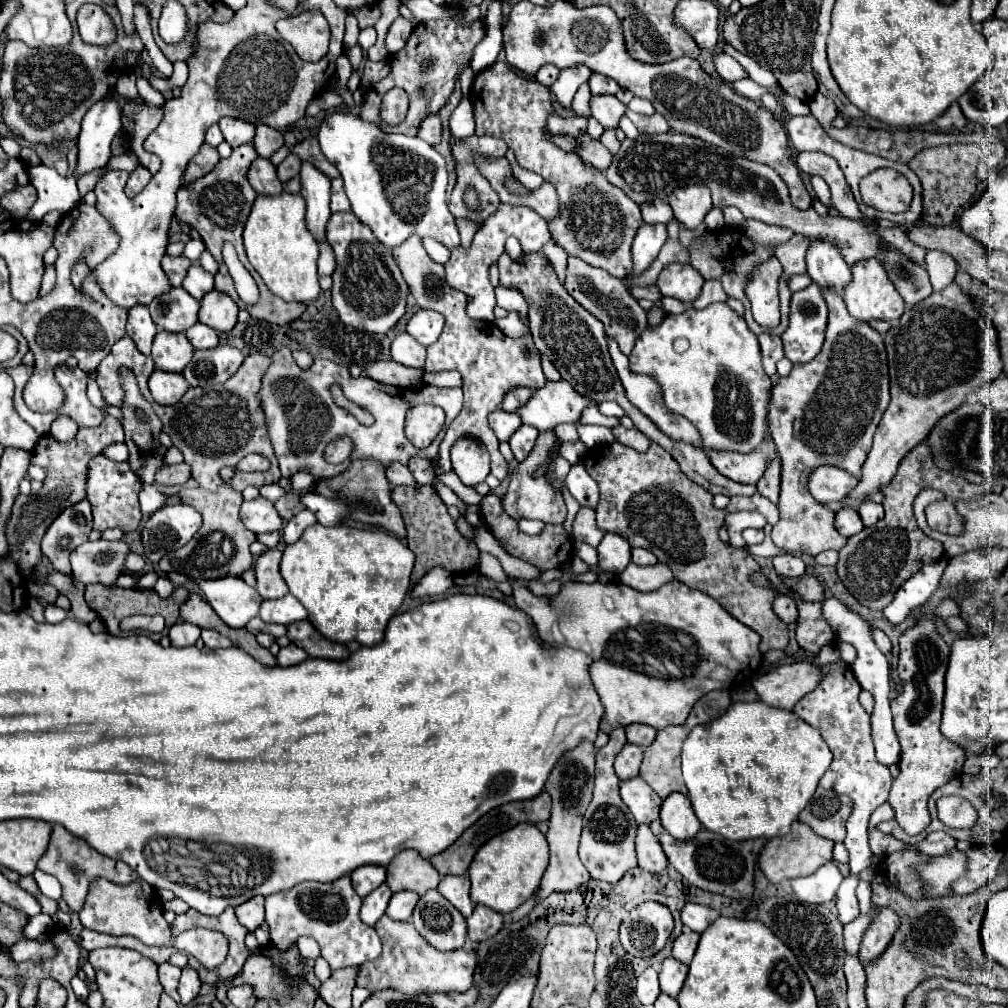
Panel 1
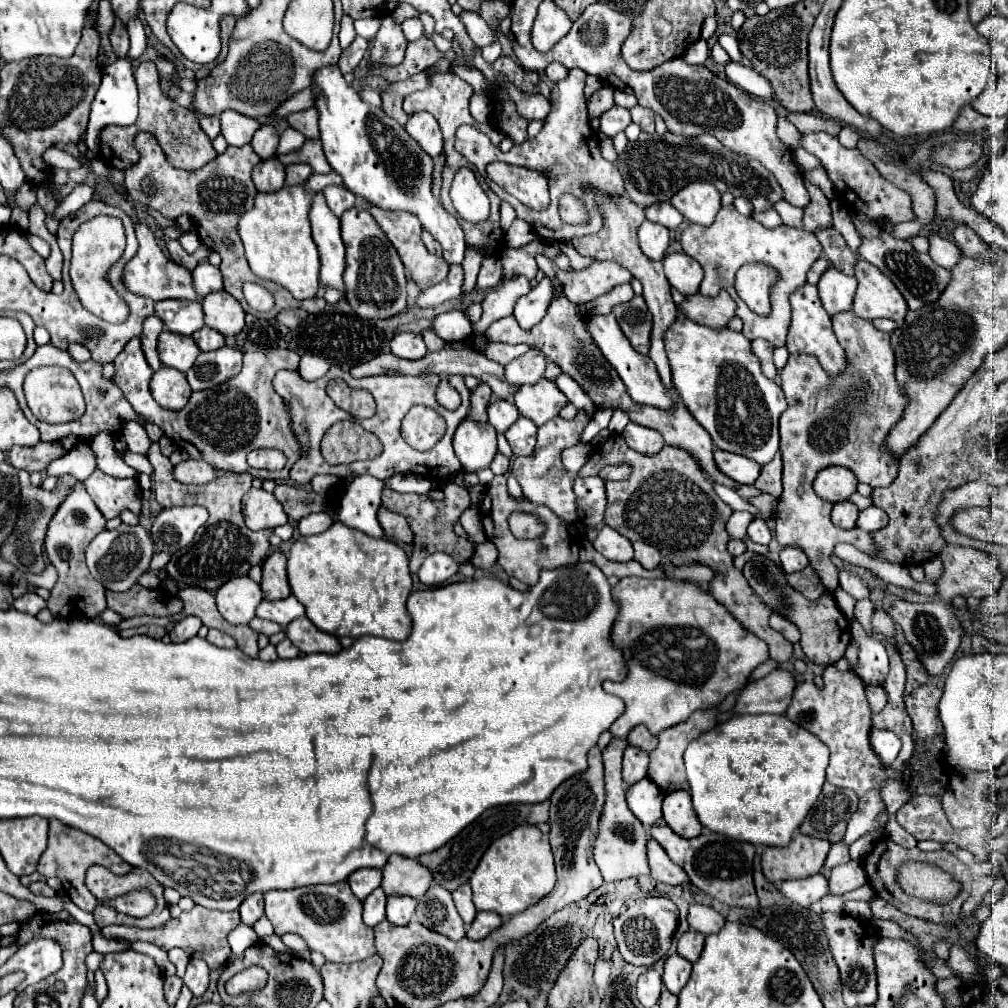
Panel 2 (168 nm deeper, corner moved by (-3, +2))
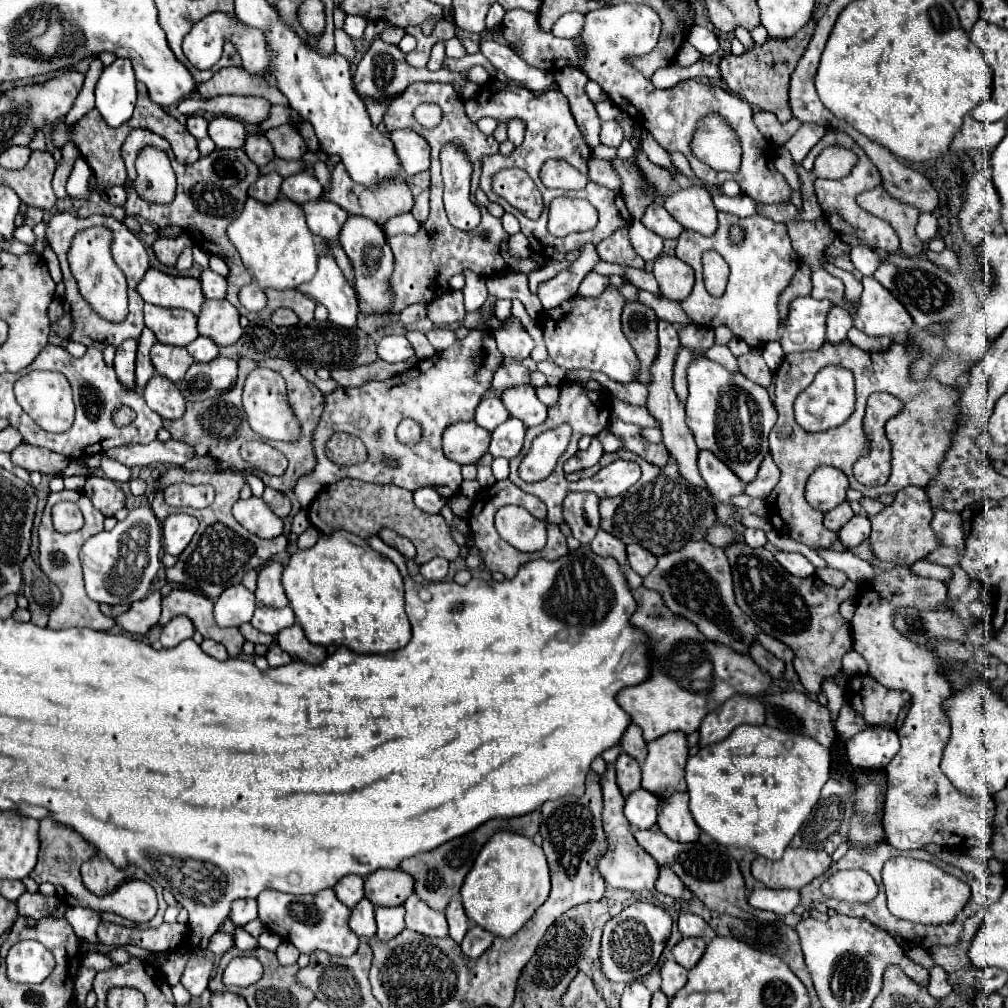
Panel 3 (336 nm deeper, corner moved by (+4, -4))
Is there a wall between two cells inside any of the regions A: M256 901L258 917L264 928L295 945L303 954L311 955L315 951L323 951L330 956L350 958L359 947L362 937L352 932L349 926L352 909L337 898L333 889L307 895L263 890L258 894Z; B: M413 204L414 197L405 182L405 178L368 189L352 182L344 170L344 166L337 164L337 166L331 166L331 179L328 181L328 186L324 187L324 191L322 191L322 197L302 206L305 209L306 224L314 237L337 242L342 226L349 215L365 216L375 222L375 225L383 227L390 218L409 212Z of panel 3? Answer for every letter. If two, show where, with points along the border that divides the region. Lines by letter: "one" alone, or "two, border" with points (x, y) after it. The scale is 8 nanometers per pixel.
A: one
B: two, border (322, 197), (340, 205), (350, 214)

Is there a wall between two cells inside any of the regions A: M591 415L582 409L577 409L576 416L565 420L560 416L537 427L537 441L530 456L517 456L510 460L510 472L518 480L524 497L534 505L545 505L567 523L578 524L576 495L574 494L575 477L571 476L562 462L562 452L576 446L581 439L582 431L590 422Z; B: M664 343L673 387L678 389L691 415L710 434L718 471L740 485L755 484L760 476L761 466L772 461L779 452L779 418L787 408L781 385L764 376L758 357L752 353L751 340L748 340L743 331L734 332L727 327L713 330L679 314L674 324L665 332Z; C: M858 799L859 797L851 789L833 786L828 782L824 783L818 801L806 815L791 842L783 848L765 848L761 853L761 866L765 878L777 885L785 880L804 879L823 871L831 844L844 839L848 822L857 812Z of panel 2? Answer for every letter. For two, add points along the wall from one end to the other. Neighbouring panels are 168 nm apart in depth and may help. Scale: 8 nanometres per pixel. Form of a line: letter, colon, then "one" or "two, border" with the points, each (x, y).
A: one
B: two, border (714, 448), (740, 453), (754, 459), (761, 465)
C: two, border (798, 832), (813, 837), (820, 837), (831, 843)

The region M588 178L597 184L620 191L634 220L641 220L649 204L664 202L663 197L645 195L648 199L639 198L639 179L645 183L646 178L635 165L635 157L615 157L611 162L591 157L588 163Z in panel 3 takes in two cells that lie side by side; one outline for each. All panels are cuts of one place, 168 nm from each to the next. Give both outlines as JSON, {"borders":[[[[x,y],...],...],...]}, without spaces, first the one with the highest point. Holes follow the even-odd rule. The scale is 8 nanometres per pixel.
{"borders":[[[[591,157],[588,163],[588,178],[593,182],[597,182],[597,184],[620,191],[616,169],[612,167],[612,163],[609,160]]],[[[615,157],[611,163],[612,167],[616,169],[622,199],[625,201],[627,209],[630,209],[634,220],[641,220],[649,204],[664,202],[663,197],[645,195],[648,199],[639,198],[639,179],[645,183],[646,178],[644,178],[644,174],[640,172],[637,165],[635,165],[635,157],[626,159]]]]}

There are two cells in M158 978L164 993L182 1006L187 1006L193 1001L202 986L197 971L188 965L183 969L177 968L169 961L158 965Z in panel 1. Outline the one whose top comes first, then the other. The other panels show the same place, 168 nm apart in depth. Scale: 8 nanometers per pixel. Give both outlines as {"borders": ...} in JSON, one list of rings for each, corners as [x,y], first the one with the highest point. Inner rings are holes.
{"borders":[[[[169,961],[158,965],[158,978],[163,986],[164,993],[167,993],[177,1003],[180,1003],[177,986],[181,972],[182,969],[171,965]]],[[[188,965],[183,967],[177,986],[180,1005],[187,1006],[187,1004],[193,1001],[198,996],[201,986],[202,982],[199,979],[197,971]]]]}

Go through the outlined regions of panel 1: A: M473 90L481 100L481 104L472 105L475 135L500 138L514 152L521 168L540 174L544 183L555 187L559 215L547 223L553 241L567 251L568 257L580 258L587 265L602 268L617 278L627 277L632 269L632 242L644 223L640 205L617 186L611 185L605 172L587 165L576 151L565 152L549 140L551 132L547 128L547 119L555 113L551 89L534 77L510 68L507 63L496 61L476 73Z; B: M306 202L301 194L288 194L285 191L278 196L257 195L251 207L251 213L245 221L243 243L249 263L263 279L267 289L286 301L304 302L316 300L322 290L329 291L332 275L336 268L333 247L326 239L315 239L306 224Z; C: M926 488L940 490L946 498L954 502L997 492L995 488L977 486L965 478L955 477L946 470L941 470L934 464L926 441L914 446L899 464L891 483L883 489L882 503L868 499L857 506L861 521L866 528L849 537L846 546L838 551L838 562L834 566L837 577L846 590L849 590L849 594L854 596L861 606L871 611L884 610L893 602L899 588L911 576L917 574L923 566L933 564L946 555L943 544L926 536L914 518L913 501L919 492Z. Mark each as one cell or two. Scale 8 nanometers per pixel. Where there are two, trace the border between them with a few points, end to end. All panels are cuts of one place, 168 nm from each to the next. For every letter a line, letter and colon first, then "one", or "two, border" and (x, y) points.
A: one
B: two, border (317, 240), (316, 273), (319, 286), (322, 289)
C: two, border (882, 503), (882, 517), (866, 527)

